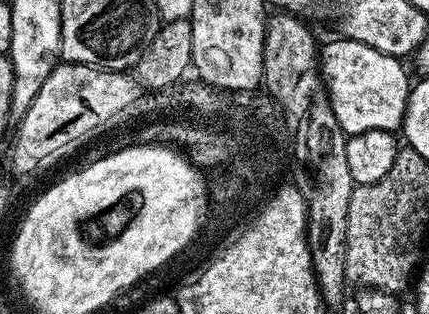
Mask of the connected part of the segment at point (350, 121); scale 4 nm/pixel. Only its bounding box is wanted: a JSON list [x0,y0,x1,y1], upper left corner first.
[320,37,412,136]

